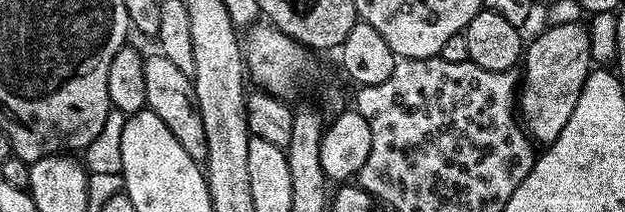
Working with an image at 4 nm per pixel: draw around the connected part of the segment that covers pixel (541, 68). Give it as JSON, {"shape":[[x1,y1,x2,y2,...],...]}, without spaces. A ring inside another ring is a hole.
{"shape":[[575,20,562,25,549,25,530,45,528,42,524,50,525,77,523,73,519,109,527,122,528,132,538,142,553,141,559,131,567,127,567,119,571,119,571,111,575,111,575,103,583,91,583,83,594,64,593,39,590,30,586,26,584,29,581,24,580,20]]}

